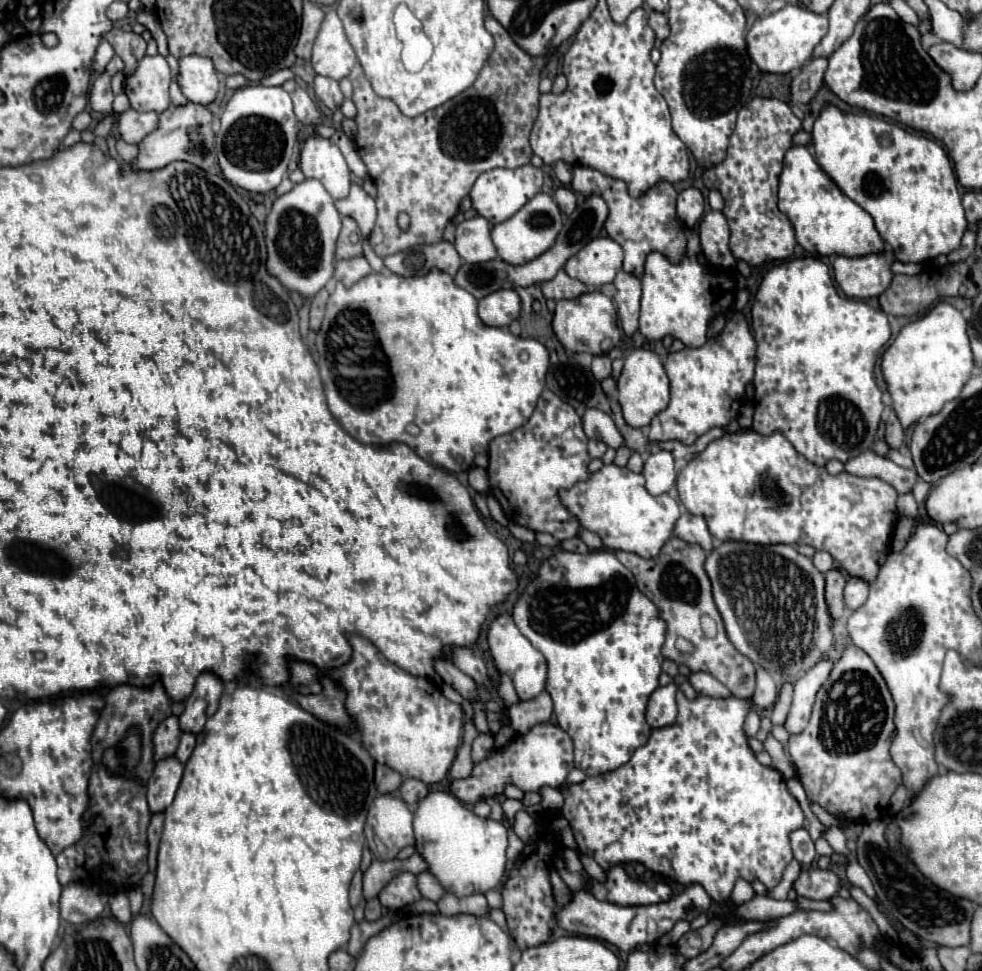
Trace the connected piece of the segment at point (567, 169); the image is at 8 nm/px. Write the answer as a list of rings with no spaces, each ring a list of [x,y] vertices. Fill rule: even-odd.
[[[556,161],[556,165],[554,165],[554,173],[556,173],[556,177],[562,181],[562,185],[570,185],[570,181],[572,181],[572,165],[568,165],[568,163],[564,163],[564,161]]]

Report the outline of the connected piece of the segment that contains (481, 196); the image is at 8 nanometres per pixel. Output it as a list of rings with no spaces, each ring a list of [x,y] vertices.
[[[522,165],[518,169],[492,169],[492,171],[486,171],[476,179],[476,183],[470,191],[472,207],[478,211],[478,215],[486,217],[492,225],[502,223],[502,221],[510,219],[536,193],[540,193],[542,183],[544,183],[544,173],[542,173],[540,167],[534,167],[534,165]]]

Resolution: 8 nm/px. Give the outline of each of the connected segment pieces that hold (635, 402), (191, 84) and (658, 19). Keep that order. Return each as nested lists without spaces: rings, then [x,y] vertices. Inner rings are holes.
[[[634,349],[624,359],[624,369],[618,379],[618,401],[624,413],[624,419],[630,427],[646,427],[658,415],[668,407],[670,401],[670,383],[666,369],[660,361],[660,357],[654,351],[648,349]]]
[[[190,55],[180,59],[178,83],[182,87],[182,93],[188,97],[188,101],[210,105],[216,99],[220,79],[208,57]]]
[[[650,11],[650,19],[648,19],[648,23],[650,23],[652,31],[656,33],[656,37],[658,37],[660,41],[664,41],[664,39],[668,37],[668,33],[670,33],[670,27],[668,27],[668,17],[666,17],[666,13]]]

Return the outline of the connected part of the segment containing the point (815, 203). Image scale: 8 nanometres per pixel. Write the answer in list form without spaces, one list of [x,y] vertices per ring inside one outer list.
[[[792,145],[784,155],[784,169],[778,187],[778,209],[796,229],[796,241],[812,255],[870,255],[884,249],[874,219],[846,197],[840,187],[820,169],[804,145]]]

